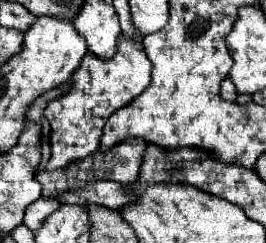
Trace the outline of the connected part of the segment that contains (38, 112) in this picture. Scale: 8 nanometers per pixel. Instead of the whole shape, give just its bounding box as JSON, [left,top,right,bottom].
[26,82,71,161]

